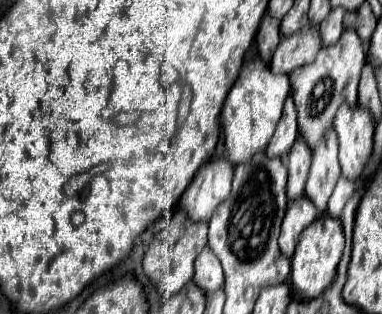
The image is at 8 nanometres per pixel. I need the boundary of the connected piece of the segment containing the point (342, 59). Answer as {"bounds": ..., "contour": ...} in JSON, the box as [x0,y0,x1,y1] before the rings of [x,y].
{"bounds":[290,29,366,149],"contour":[[[346,29],[344,35],[338,39],[338,43],[330,47],[322,47],[316,61],[298,67],[290,75],[292,83],[292,99],[298,109],[298,129],[300,137],[308,143],[310,149],[318,145],[318,141],[324,137],[324,133],[332,127],[334,115],[340,105],[358,105],[358,81],[360,71],[364,67],[366,51],[362,45],[362,39],[356,35],[354,29]]]}

